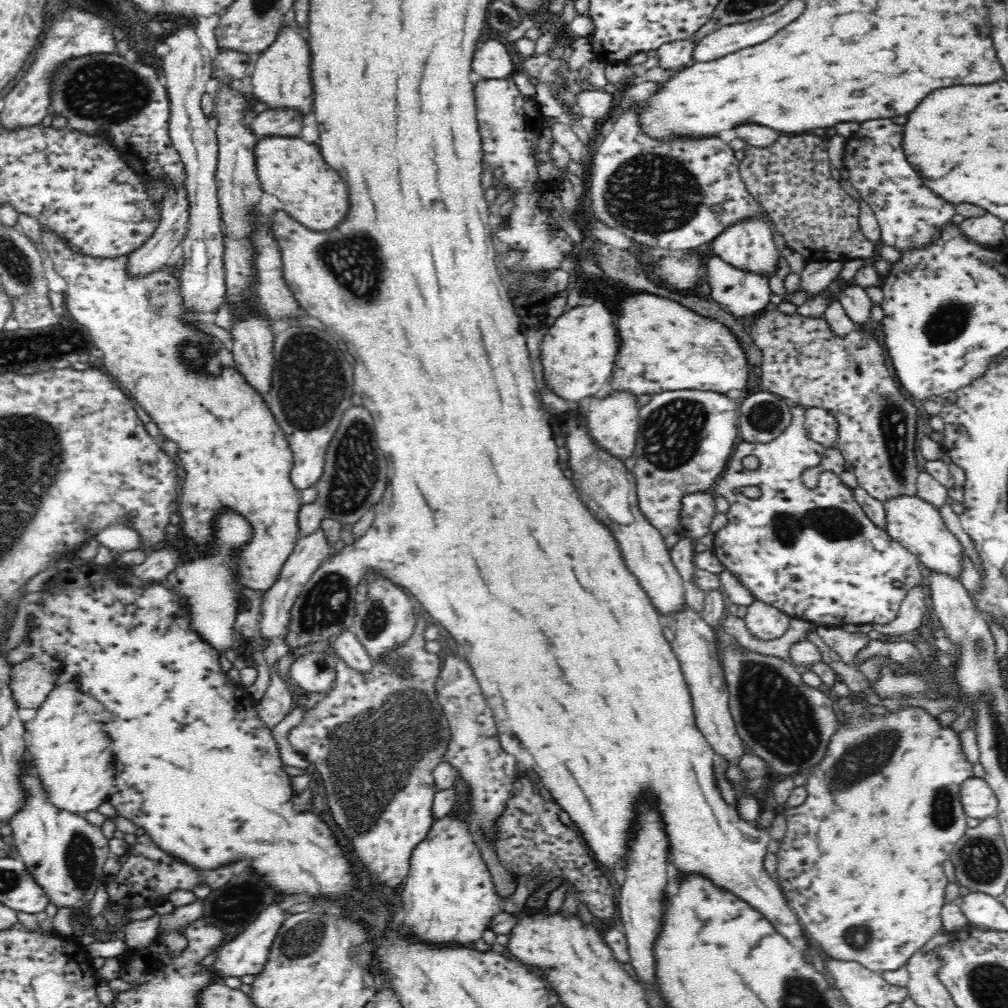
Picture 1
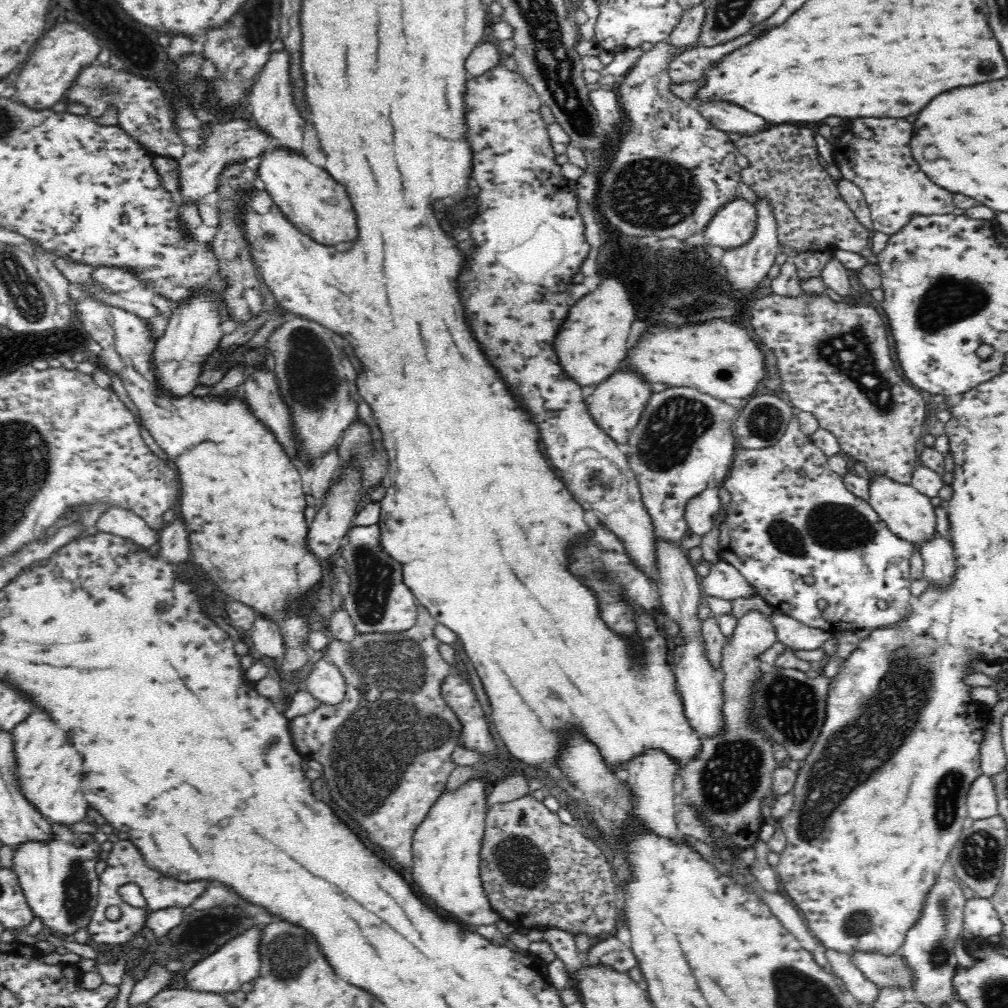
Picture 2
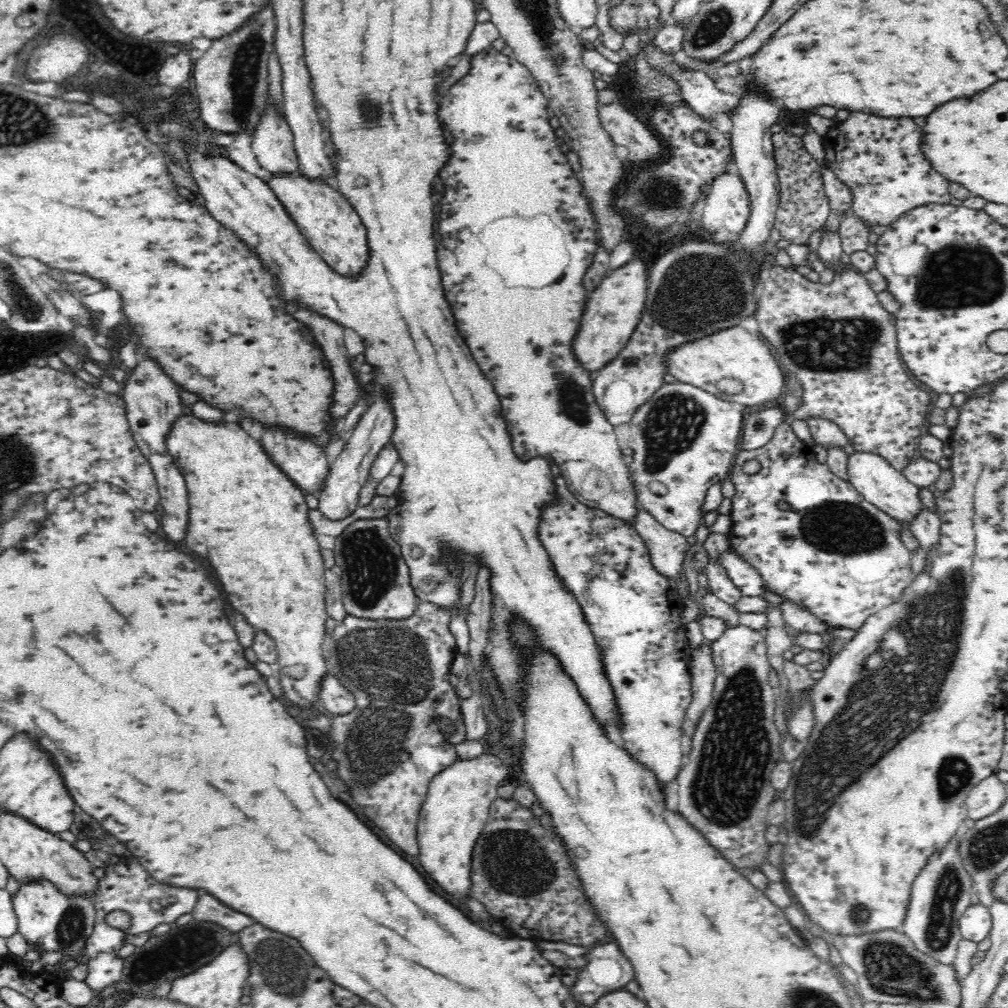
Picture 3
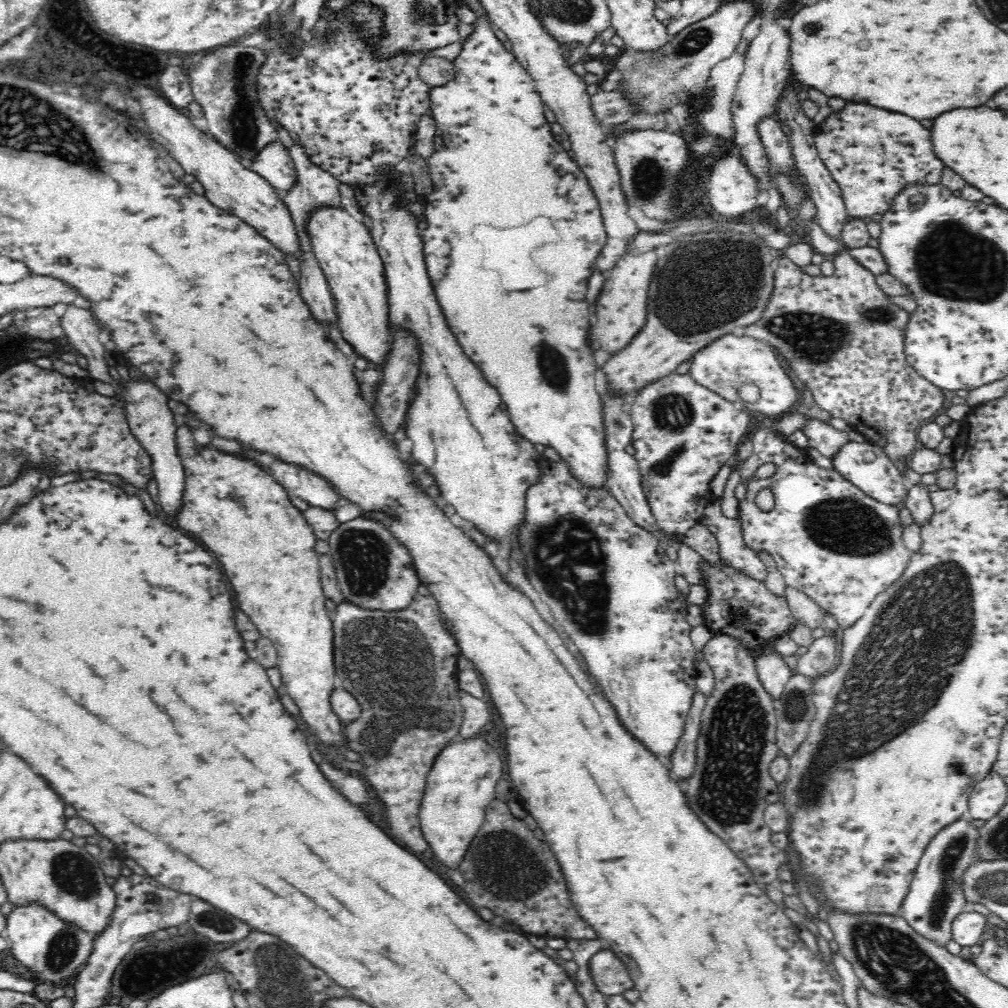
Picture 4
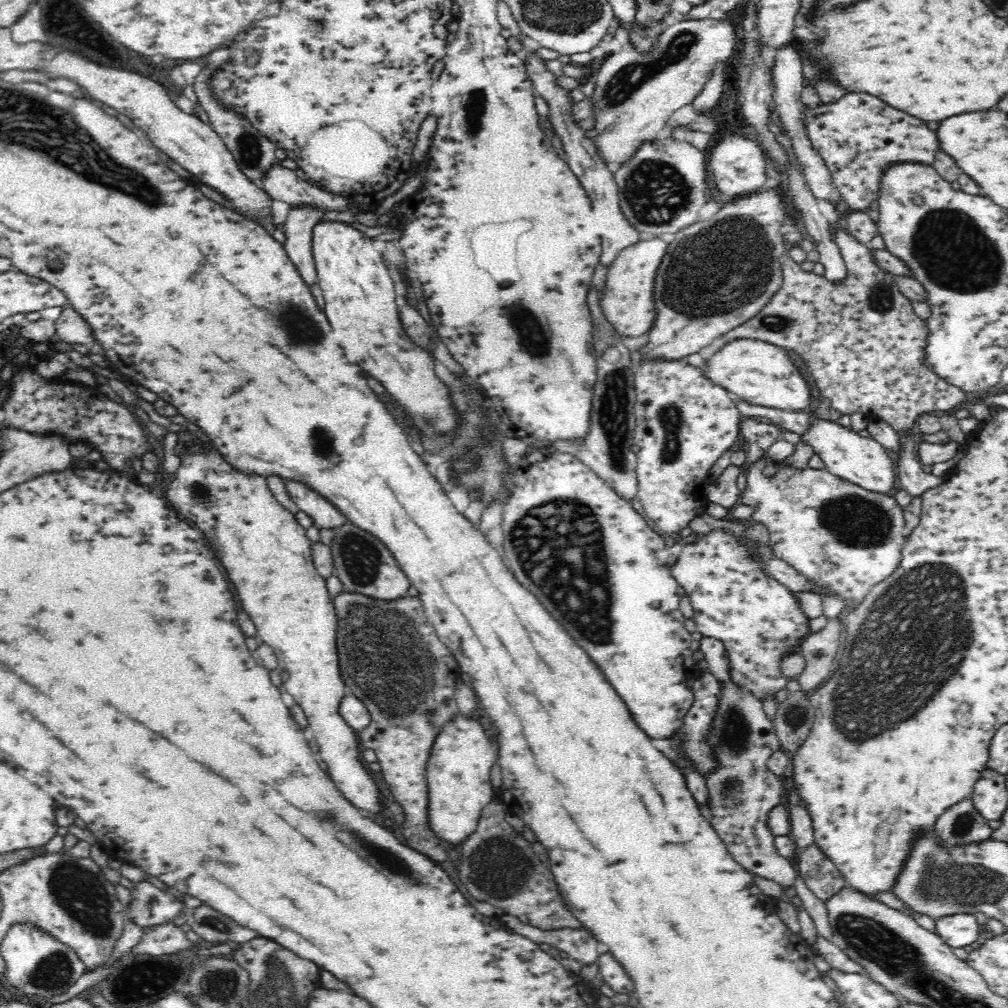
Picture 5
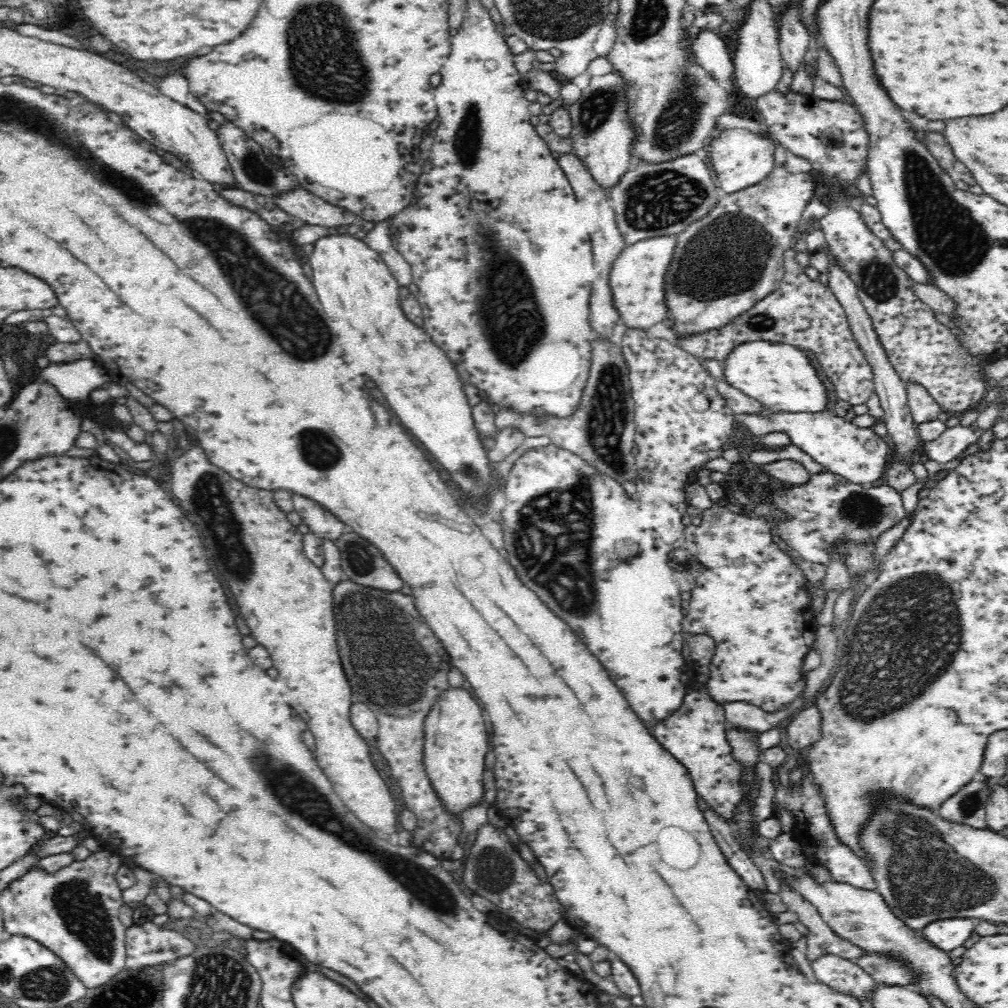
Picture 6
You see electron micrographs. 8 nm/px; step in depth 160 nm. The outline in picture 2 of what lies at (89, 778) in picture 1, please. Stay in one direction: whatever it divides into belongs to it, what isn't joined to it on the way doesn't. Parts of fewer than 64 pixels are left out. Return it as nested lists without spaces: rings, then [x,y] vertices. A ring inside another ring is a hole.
[[[32,714],[18,724],[10,735],[15,759],[14,777],[19,794],[51,824],[72,826],[84,821],[91,811],[82,800],[82,790],[78,786],[78,752],[74,752],[74,748],[62,740],[62,732],[58,732],[50,720],[42,720],[42,716]]]

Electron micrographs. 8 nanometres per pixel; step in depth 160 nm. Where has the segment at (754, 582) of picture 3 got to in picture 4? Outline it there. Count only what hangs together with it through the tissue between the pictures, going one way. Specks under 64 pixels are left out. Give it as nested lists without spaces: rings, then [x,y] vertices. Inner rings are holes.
[[[712,501],[705,508],[701,522],[718,527],[716,534],[719,544],[719,556],[724,561],[730,561],[748,575],[764,581],[768,578],[768,570],[762,563],[758,552],[746,545],[742,534],[742,523],[739,517],[724,516],[721,504]]]

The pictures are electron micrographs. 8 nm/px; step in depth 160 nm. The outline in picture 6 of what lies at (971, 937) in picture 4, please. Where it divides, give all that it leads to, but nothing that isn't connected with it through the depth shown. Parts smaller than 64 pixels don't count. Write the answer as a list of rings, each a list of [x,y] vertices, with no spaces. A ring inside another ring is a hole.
[[[945,918],[935,920],[922,929],[922,935],[934,948],[950,952],[972,936],[977,920],[970,918]]]

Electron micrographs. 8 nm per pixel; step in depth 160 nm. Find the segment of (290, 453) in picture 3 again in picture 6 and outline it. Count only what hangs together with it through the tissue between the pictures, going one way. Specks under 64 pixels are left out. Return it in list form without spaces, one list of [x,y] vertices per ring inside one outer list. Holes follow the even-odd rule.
[[[292,494],[294,511],[301,516],[301,522],[309,526],[310,532],[323,540],[335,541],[342,536],[344,524],[318,502],[304,496]]]

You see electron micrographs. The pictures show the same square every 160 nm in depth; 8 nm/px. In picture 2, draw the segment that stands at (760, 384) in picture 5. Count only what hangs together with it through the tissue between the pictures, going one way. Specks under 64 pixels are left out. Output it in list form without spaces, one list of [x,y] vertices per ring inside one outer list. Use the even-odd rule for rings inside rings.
[[[716,320],[714,324],[706,324],[706,328],[680,328],[674,332],[654,332],[654,336],[642,340],[642,348],[638,348],[638,352],[634,352],[634,358],[628,361],[633,364],[633,368],[637,368],[637,372],[641,372],[650,381],[650,384],[659,382],[669,386],[695,388],[724,401],[728,398],[754,397],[758,386],[766,380],[764,354],[752,340],[748,330],[720,320]]]

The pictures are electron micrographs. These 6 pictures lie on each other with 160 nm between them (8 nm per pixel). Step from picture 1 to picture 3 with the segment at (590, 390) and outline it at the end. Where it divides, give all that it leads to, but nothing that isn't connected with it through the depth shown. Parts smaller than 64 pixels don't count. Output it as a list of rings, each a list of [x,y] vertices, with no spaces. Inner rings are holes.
[[[638,258],[614,270],[590,294],[590,304],[586,304],[578,340],[574,340],[574,348],[578,348],[574,352],[587,370],[590,372],[600,370],[628,344],[646,306],[646,288],[648,288],[648,262],[644,258]]]

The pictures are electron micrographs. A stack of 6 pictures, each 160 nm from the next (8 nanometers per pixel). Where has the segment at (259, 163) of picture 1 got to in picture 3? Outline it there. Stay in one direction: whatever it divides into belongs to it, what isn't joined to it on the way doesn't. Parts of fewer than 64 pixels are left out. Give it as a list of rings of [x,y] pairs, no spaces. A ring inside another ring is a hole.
[[[297,172],[288,176],[271,176],[267,181],[284,203],[300,233],[332,271],[343,278],[362,277],[371,264],[367,230],[351,202],[323,182],[305,180]]]

